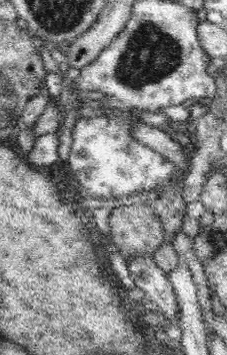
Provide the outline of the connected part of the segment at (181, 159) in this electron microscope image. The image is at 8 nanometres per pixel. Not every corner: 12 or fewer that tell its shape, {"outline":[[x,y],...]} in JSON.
{"outline":[[139,122],[130,135],[188,170],[183,146],[160,128]]}

